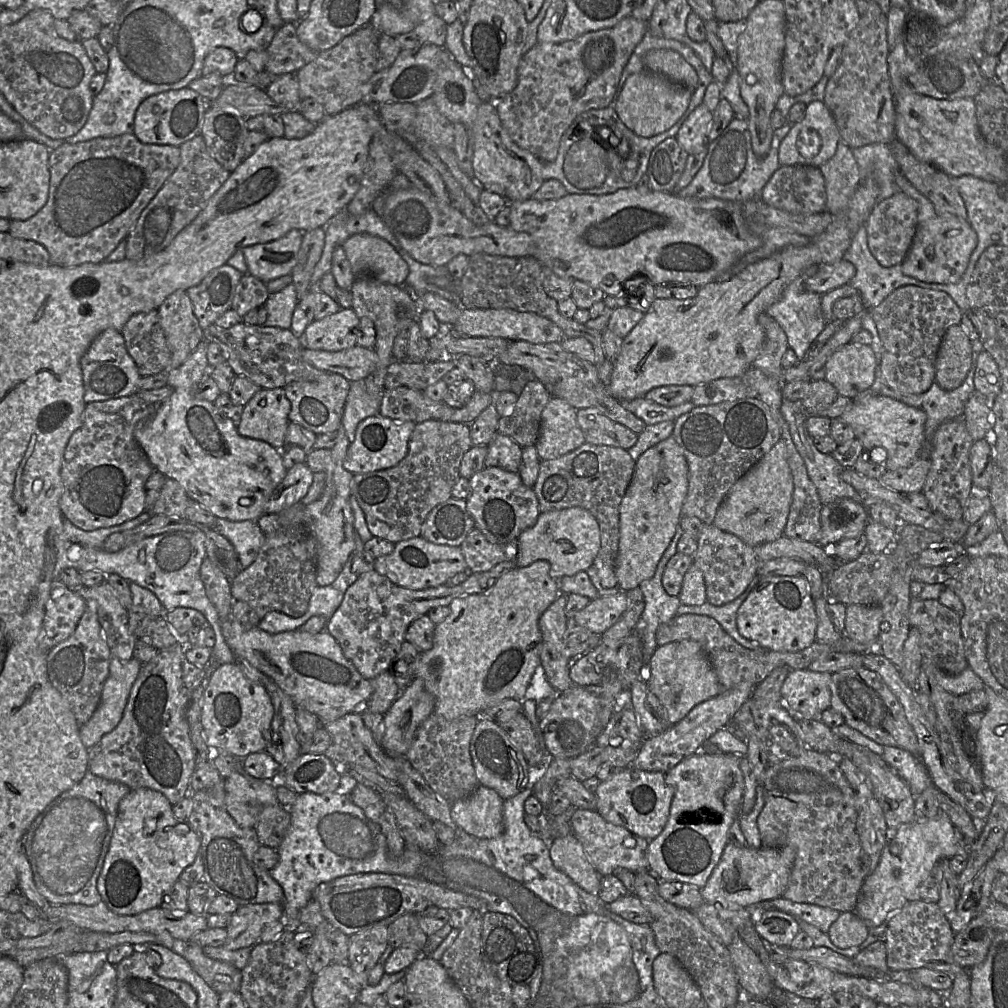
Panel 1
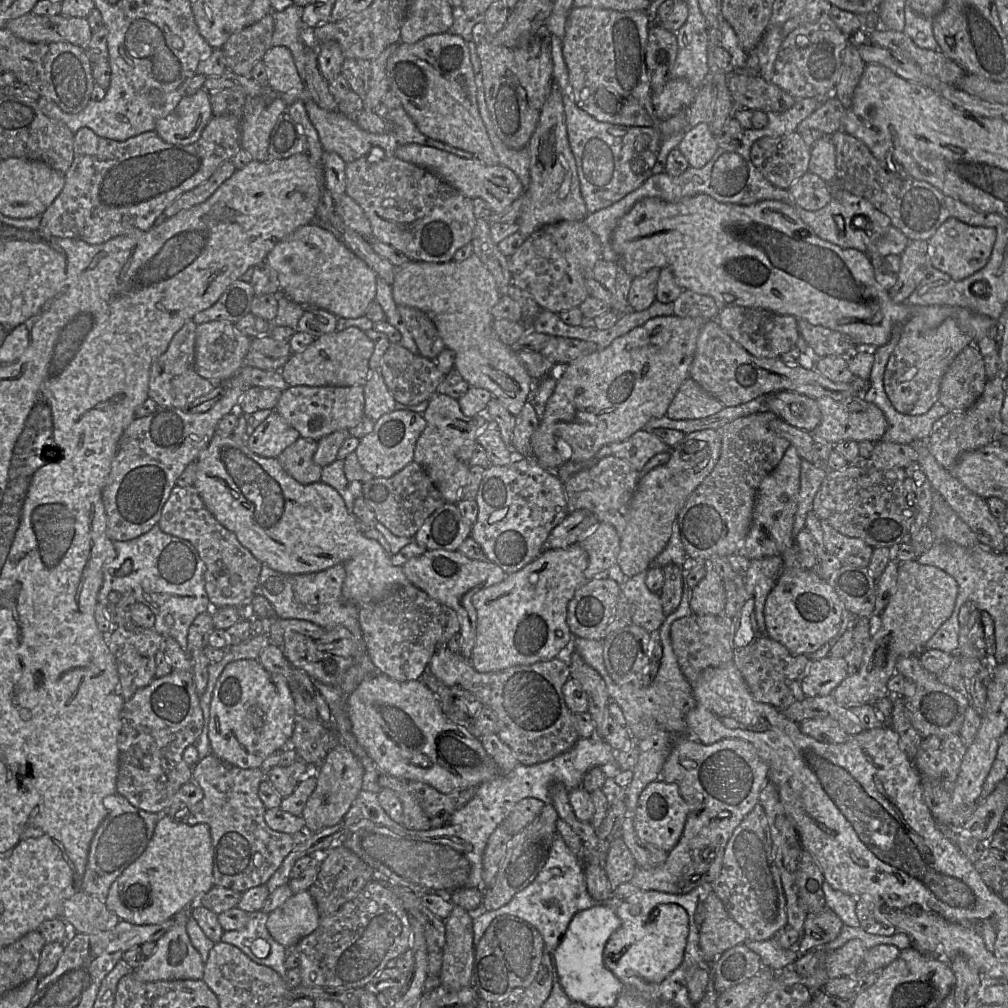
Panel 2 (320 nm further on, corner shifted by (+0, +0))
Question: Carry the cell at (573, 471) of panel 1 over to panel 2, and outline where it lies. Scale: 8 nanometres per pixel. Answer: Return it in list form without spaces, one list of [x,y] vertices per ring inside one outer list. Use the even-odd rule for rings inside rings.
[[[611,455],[596,459],[563,483],[568,513],[578,509],[590,510],[596,515],[599,523],[612,525],[621,536],[626,525],[629,503],[640,478],[639,474],[640,472],[623,459]]]

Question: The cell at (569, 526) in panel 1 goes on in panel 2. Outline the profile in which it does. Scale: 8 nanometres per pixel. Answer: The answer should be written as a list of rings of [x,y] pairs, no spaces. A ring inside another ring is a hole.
[[[599,523],[576,544],[587,552],[588,565],[584,570],[584,577],[590,580],[616,563],[620,535],[612,525]]]

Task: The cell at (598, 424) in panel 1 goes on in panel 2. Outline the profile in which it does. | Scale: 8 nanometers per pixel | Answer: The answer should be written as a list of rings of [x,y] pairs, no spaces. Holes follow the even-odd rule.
[[[639,430],[622,442],[611,443],[601,448],[597,459],[611,455],[627,461],[635,470],[641,472],[652,457],[670,450],[671,447],[652,432]]]

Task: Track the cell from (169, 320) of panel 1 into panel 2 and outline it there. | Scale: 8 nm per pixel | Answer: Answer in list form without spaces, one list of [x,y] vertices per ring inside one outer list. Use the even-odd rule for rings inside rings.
[[[188,320],[171,339],[167,350],[151,366],[148,394],[158,407],[174,407],[188,411],[196,399],[212,391],[215,384],[201,377],[195,369],[196,323]]]

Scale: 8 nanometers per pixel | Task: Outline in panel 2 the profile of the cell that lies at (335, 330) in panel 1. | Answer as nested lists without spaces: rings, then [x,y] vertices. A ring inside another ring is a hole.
[[[349,327],[315,338],[300,353],[292,353],[281,369],[281,375],[289,386],[365,386],[370,373],[369,360],[374,344],[362,330]]]

